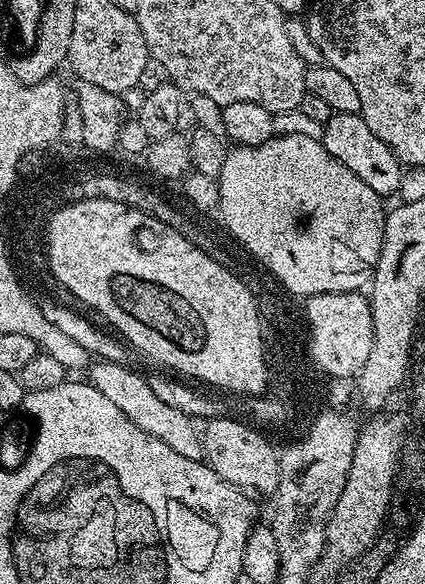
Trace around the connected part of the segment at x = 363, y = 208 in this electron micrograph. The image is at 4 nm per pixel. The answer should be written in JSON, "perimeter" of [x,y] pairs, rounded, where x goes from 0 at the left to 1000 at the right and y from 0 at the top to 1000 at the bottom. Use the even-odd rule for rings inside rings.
{"perimeter":[[[661,228],[612,248],[553,248],[527,269],[525,279],[515,286],[511,312],[518,324],[518,348],[511,365],[513,370],[525,370],[522,390],[544,406],[553,404],[565,413],[560,418],[574,428],[581,425],[680,500],[696,502],[706,512],[758,502],[831,502],[852,497],[882,473],[882,452],[901,414],[904,346],[889,330],[859,320],[859,313],[849,313],[849,307],[840,307],[840,300],[831,300],[831,293],[821,293],[821,286],[812,286],[812,279],[793,279],[793,272],[784,272],[784,265],[774,265],[774,259],[765,259],[758,241],[727,238],[727,231]]]}

